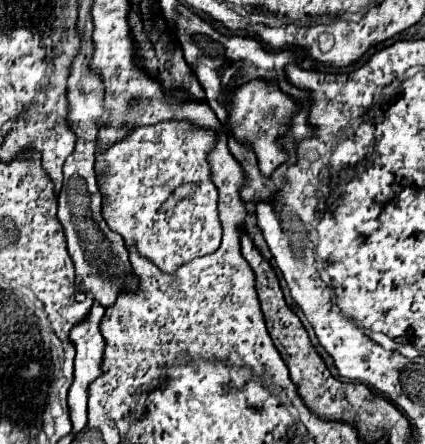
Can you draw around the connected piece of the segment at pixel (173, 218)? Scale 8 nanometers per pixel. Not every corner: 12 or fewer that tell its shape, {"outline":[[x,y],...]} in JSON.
{"outline":[[190,120],[96,152],[102,216],[166,274],[220,246]]}

